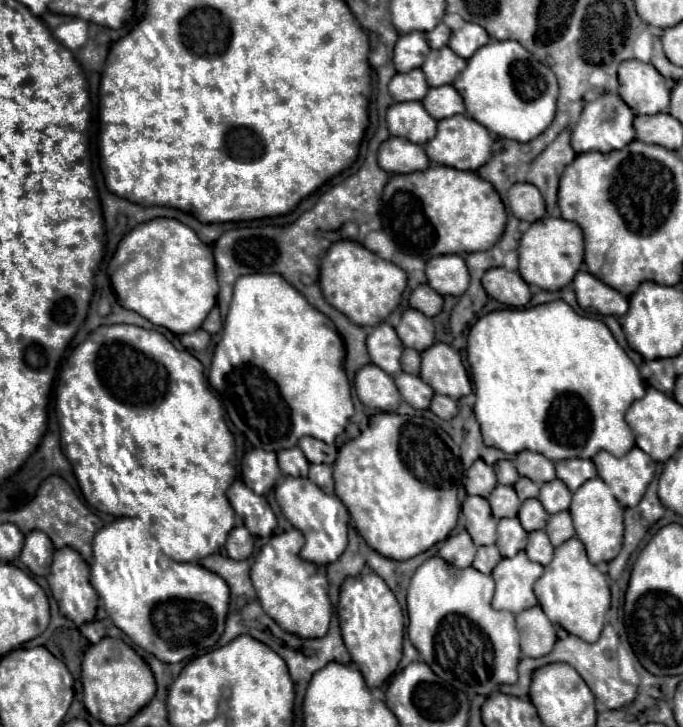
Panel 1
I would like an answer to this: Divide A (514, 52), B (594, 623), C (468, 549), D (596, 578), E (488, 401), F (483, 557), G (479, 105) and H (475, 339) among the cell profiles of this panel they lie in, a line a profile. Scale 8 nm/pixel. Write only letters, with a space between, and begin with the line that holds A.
A G
B D
C
E H
F

